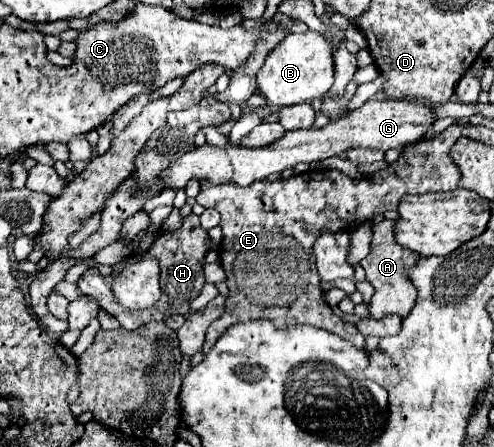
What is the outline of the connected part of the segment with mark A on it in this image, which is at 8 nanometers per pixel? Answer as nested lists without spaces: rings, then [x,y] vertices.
[[[383,219],[381,223],[373,225],[373,239],[371,239],[371,253],[361,261],[361,267],[367,273],[367,281],[375,287],[375,295],[369,303],[371,309],[371,317],[381,319],[385,315],[397,313],[401,317],[407,317],[409,311],[415,305],[417,299],[417,289],[409,279],[409,269],[413,269],[417,265],[419,255],[401,247],[395,241],[395,221],[391,219]]]

